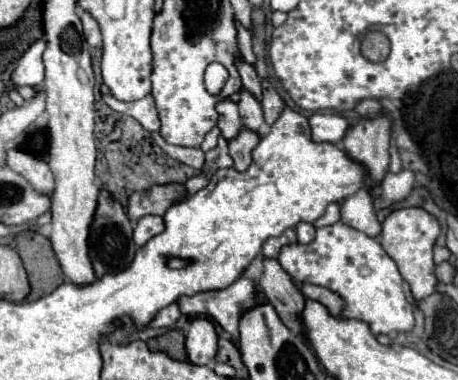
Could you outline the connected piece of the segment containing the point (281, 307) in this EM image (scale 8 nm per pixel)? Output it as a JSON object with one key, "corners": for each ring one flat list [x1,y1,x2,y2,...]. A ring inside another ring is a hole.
{"corners":[[264,257,262,263,264,263,264,273,258,279,258,287,276,309,282,323,306,341,306,337,302,335,302,327,298,323,298,313,304,309,304,295,276,259]]}

